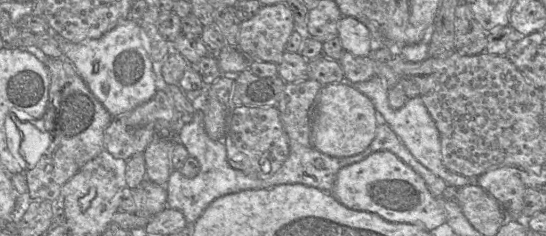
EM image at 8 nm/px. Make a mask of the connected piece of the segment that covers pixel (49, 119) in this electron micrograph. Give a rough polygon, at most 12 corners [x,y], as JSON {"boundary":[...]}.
{"boundary":[[47,58],[51,144],[25,173],[53,202],[104,149],[113,116],[69,61]]}

